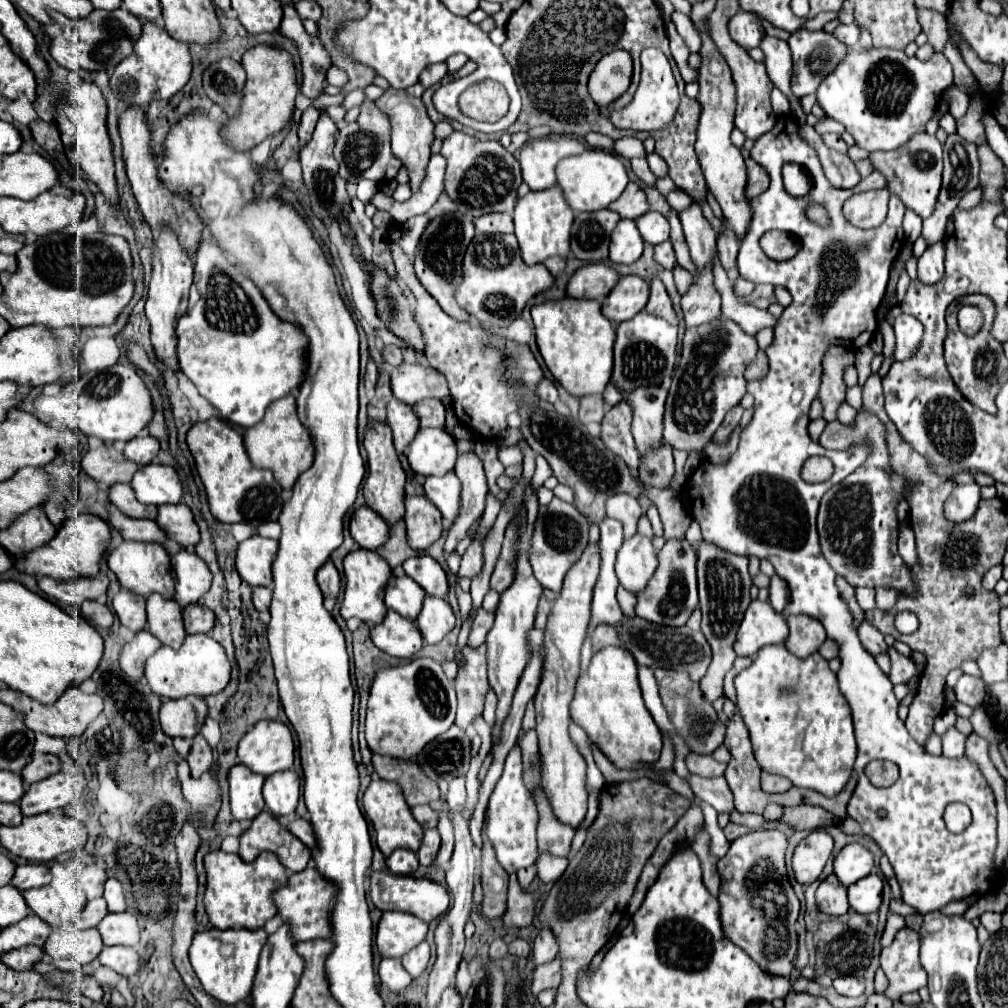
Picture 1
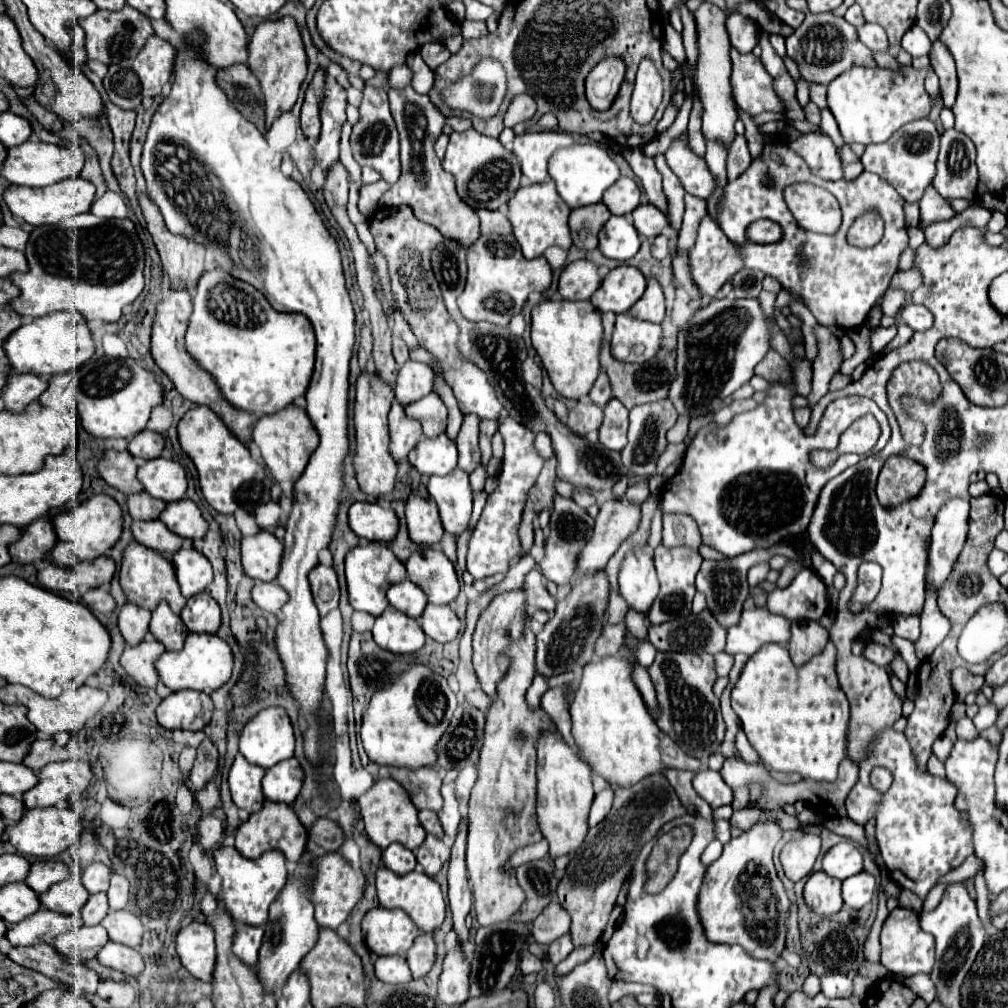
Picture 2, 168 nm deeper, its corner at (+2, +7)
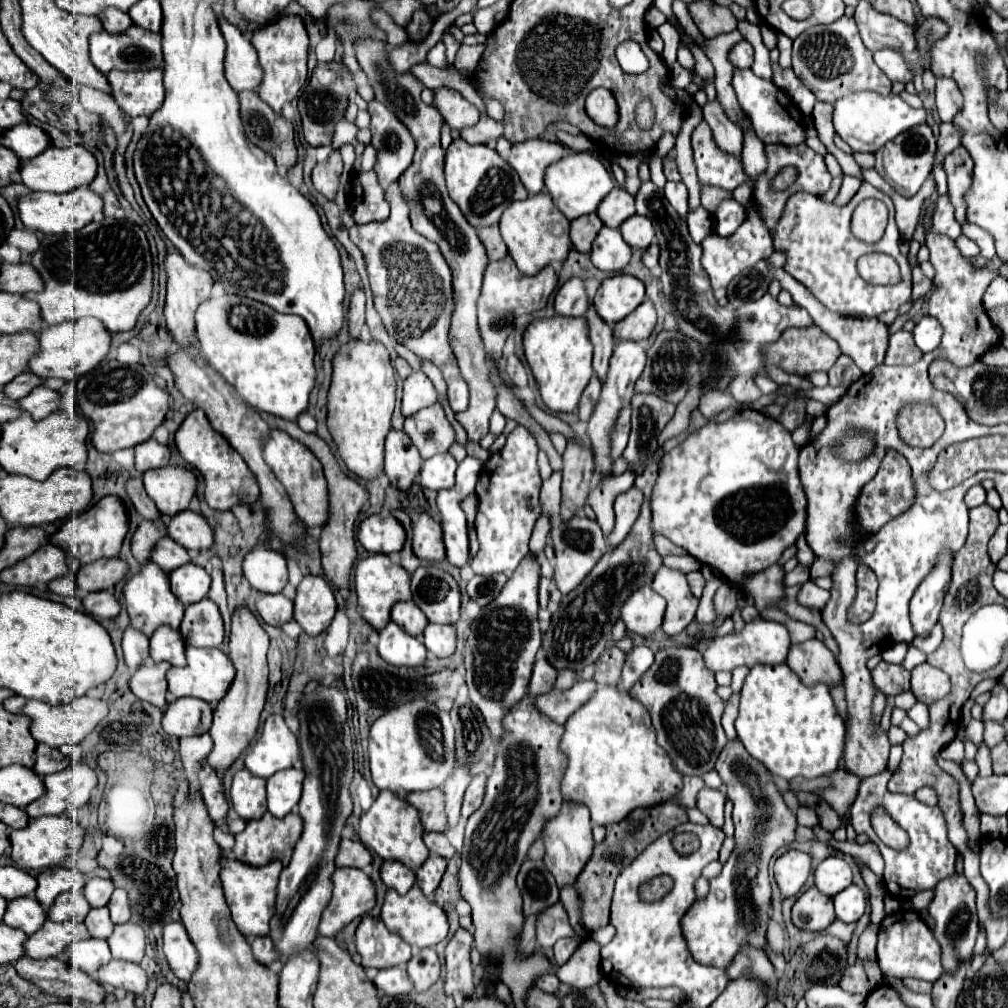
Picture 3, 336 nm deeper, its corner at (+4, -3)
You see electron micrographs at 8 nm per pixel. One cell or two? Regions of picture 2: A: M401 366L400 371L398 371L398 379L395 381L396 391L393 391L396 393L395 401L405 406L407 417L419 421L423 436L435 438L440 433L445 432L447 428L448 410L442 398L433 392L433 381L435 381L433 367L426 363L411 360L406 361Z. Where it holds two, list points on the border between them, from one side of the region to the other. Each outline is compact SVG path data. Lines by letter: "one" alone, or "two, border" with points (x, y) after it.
A: two, border (432, 392), (430, 391), (416, 400), (410, 401), (405, 406)

